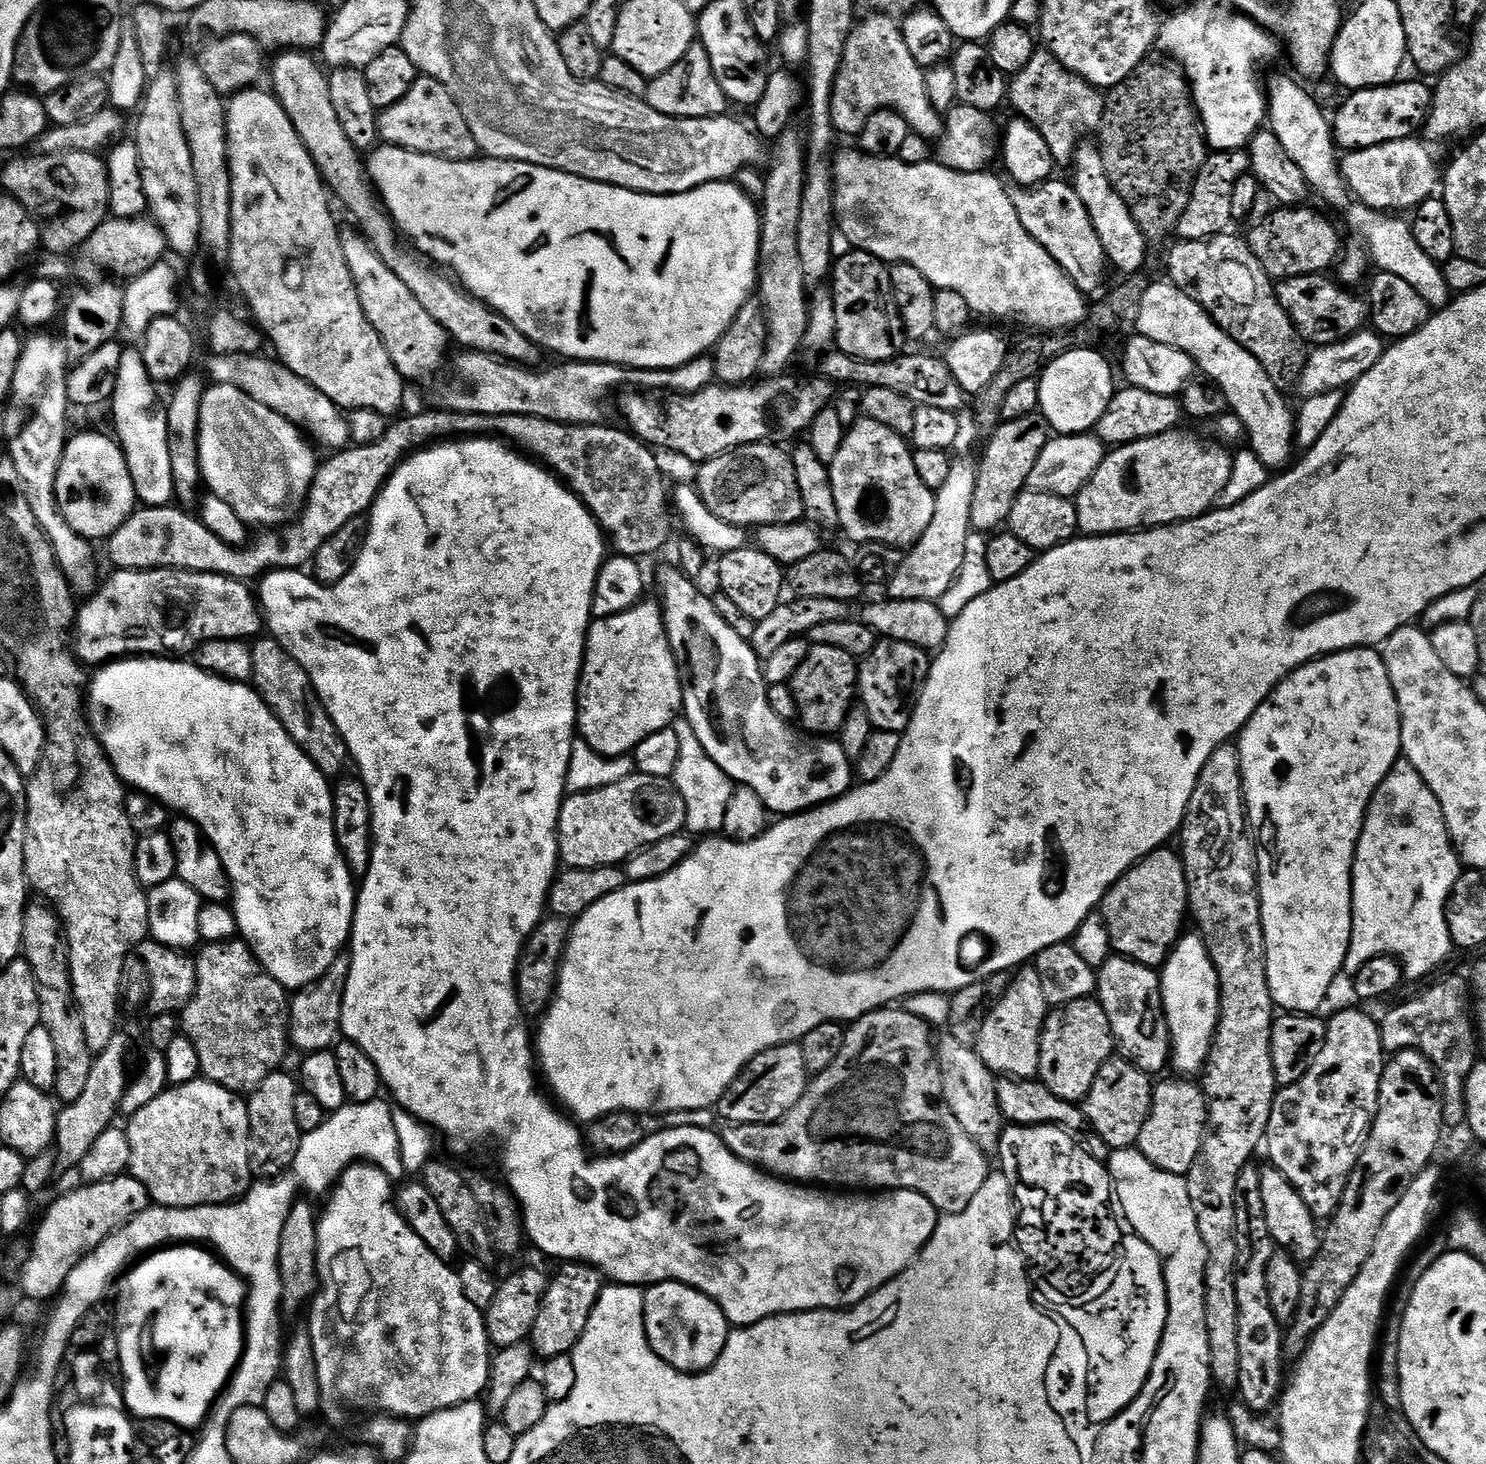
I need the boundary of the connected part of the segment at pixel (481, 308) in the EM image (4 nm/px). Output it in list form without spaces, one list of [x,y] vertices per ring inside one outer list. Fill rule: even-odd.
[[[284,50],[277,56],[280,57],[270,64],[271,91],[286,110],[290,122],[294,122],[294,130],[298,130],[329,193],[348,207],[349,214],[356,219],[355,227],[368,239],[368,245],[376,251],[378,258],[382,258],[382,262],[386,262],[386,266],[390,266],[390,270],[402,278],[410,294],[418,298],[418,303],[430,313],[430,318],[434,318],[434,322],[438,322],[438,326],[442,326],[442,330],[446,330],[455,343],[456,340],[460,343],[461,349],[490,354],[509,364],[539,365],[542,355],[539,344],[526,338],[526,334],[522,334],[514,322],[502,318],[502,314],[495,312],[489,304],[471,296],[439,264],[421,258],[406,247],[379,192],[372,186],[361,149],[355,148],[350,138],[346,138],[346,130],[342,130],[342,122],[338,122],[334,102],[330,102],[328,76],[323,72],[325,69],[319,63],[316,65],[304,50]]]

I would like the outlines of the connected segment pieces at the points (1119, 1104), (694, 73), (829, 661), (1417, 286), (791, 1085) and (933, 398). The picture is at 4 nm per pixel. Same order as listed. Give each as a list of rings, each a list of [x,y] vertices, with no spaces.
[[[1113,1055],[1111,1060],[1104,1063],[1102,1070],[1098,1070],[1098,1078],[1094,1078],[1094,1086],[1090,1086],[1090,1094],[1086,1094],[1086,1098],[1082,1101],[1085,1121],[1090,1128],[1092,1124],[1093,1130],[1100,1135],[1101,1142],[1109,1144],[1109,1149],[1131,1148],[1139,1145],[1142,1126],[1146,1126],[1146,1118],[1150,1114],[1153,1087],[1154,1080],[1149,1073],[1138,1070],[1138,1066],[1134,1066],[1123,1056]]]
[[[699,42],[690,46],[686,54],[666,74],[651,77],[648,81],[648,105],[658,114],[666,114],[674,118],[710,118],[723,116],[729,111],[728,95],[722,90],[718,78],[714,74],[714,66],[710,64],[710,54],[706,54],[706,46]]]
[[[825,644],[809,647],[806,662],[798,666],[791,678],[790,687],[796,699],[799,723],[804,723],[803,731],[820,738],[831,737],[839,733],[858,696],[857,657],[846,654],[846,650]]]
[[[1352,202],[1348,208],[1348,224],[1365,240],[1363,243],[1366,245],[1371,263],[1379,271],[1395,274],[1397,278],[1402,278],[1410,286],[1414,286],[1414,290],[1422,294],[1429,309],[1442,309],[1450,303],[1444,269],[1437,260],[1430,258],[1430,254],[1426,254],[1426,250],[1422,250],[1422,246],[1418,246],[1418,242],[1414,242],[1411,223],[1407,219],[1400,219],[1404,218],[1377,212],[1376,209],[1368,208],[1362,202]]]
[[[799,1043],[779,1044],[759,1052],[749,1064],[740,1071],[736,1080],[724,1092],[718,1111],[729,1125],[734,1124],[773,1124],[778,1122],[802,1098],[808,1088],[810,1073],[806,1058],[802,1058]]]
[[[828,350],[821,356],[824,357],[820,360],[819,375],[837,385],[856,383],[864,388],[895,390],[897,394],[902,394],[902,398],[917,406],[934,406],[937,410],[950,410],[954,413],[959,413],[964,400],[966,401],[962,386],[958,386],[958,378],[950,374],[950,366],[939,355],[927,356],[924,352],[916,352],[913,356],[898,354],[893,360],[886,362],[855,360],[839,350]]]

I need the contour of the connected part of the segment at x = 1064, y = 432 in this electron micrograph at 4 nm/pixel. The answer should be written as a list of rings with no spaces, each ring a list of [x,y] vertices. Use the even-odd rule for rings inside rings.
[[[1095,347],[1075,348],[1062,354],[1060,357],[1050,361],[1038,379],[1040,382],[1040,407],[1039,415],[1043,416],[1049,429],[1053,433],[1062,436],[1078,436],[1088,434],[1095,429],[1098,418],[1106,414],[1106,406],[1110,406],[1110,398],[1114,391],[1112,384],[1112,368],[1108,365],[1108,360]]]

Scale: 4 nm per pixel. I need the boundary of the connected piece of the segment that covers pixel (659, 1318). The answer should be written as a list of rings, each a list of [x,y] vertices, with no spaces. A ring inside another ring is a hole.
[[[676,1280],[653,1284],[644,1292],[644,1325],[652,1352],[671,1368],[689,1374],[706,1372],[715,1366],[730,1331],[726,1314],[706,1293]]]

